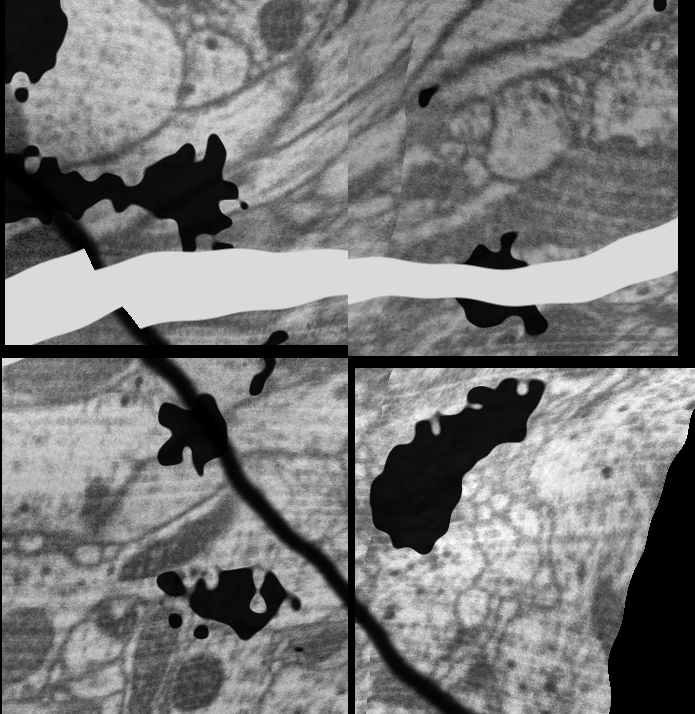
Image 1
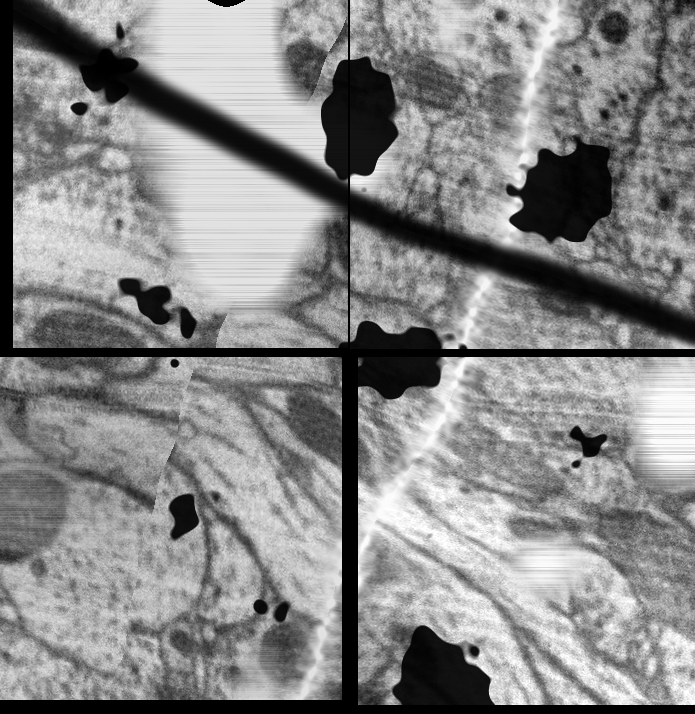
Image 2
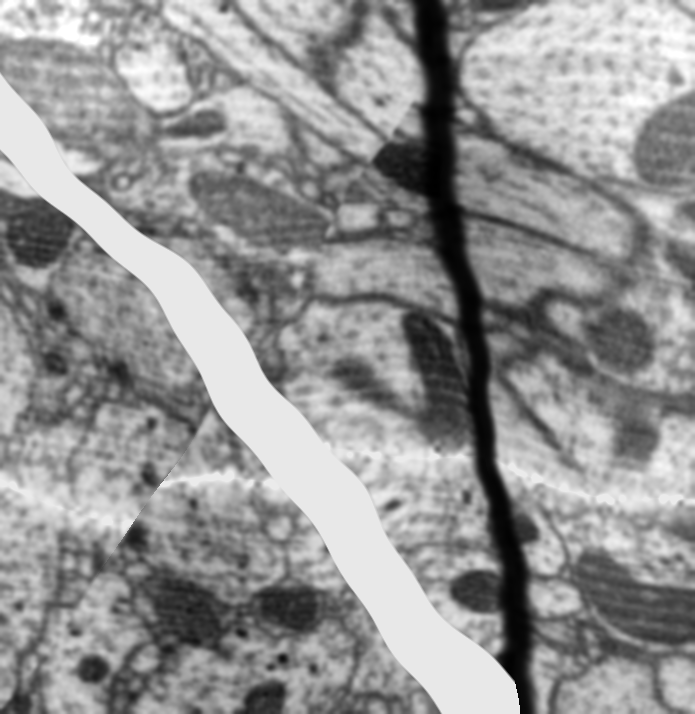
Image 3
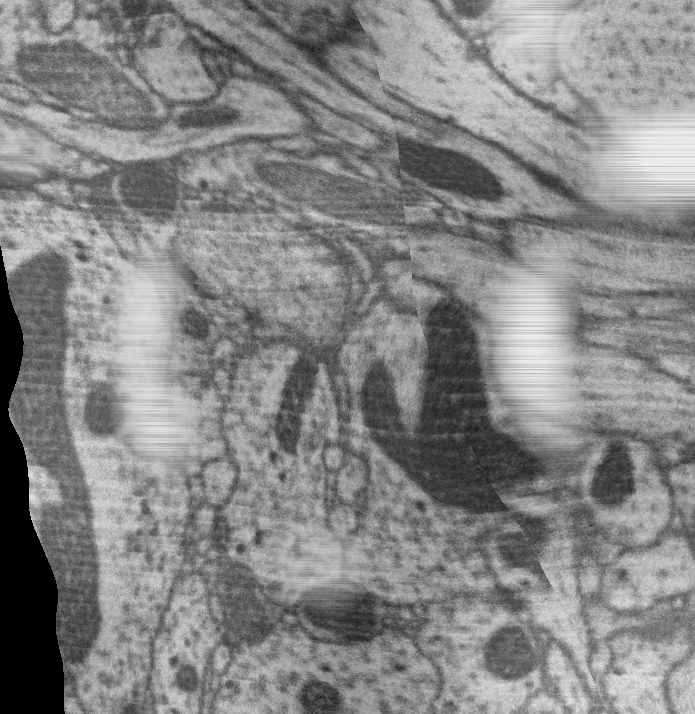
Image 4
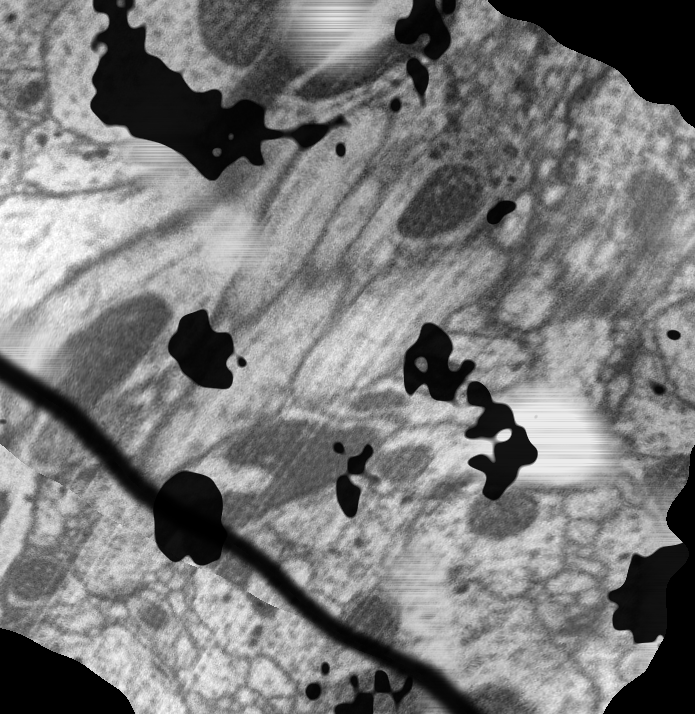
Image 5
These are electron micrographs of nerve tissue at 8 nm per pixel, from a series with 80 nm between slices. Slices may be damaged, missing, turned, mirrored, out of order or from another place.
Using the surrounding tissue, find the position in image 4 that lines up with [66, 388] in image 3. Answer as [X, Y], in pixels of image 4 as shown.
[206, 349]

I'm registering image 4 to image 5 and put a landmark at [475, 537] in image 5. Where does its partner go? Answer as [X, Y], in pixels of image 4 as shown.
[480, 652]

